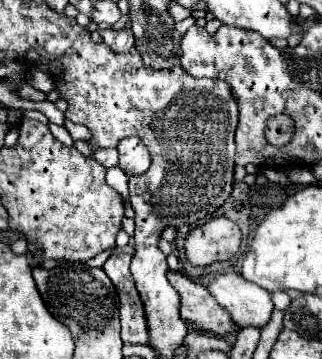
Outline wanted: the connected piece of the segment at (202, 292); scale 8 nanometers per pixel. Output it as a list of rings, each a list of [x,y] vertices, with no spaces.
[[[168,271],[168,281],[182,297],[180,315],[188,325],[222,337],[236,331],[234,319],[228,315],[224,307],[216,303],[216,299],[204,285],[190,281],[178,271]]]

